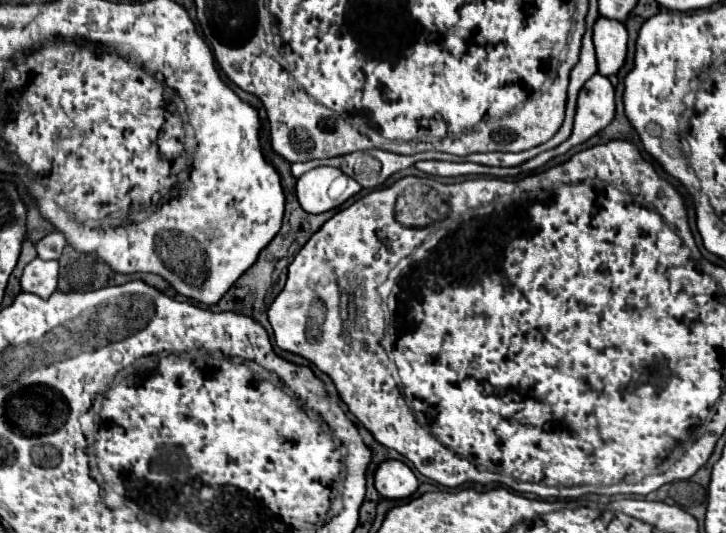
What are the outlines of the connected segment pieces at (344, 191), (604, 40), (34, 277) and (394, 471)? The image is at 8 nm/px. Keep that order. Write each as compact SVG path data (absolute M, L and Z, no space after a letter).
M317 167L297 179L297 199L307 213L335 209L359 191L359 183L335 167Z
M599 17L593 27L593 43L597 51L599 73L609 77L615 75L627 57L627 29L623 23Z
M37 257L25 267L21 287L23 291L37 293L39 297L47 299L57 289L57 279L59 279L59 263Z
M385 461L375 471L375 489L383 499L407 499L419 487L415 473L401 461Z

